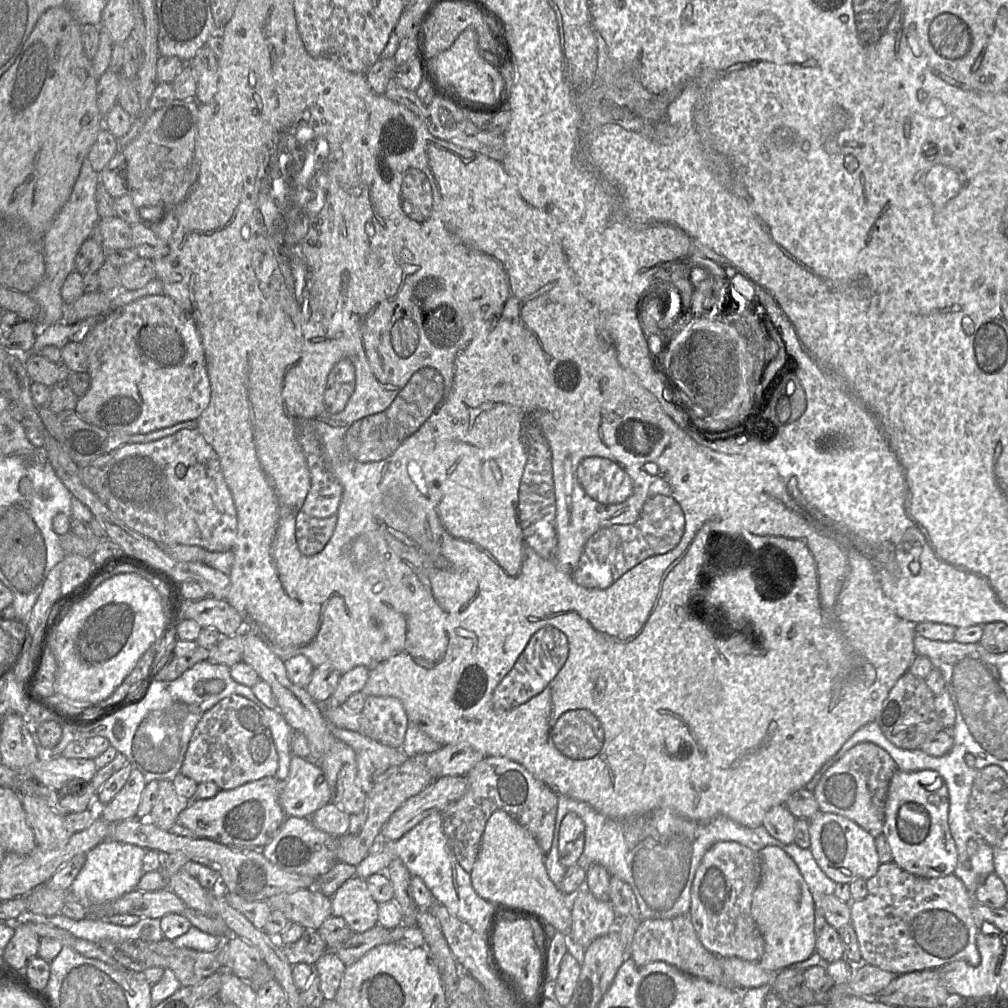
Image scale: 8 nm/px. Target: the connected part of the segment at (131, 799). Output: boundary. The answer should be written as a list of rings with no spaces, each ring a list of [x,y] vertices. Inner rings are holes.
[[[133,768],[123,788],[110,802],[101,807],[101,817],[109,823],[118,823],[134,818],[146,785],[147,782],[143,774]]]

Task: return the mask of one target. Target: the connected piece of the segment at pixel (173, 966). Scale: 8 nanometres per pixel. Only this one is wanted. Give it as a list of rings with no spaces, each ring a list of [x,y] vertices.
[[[164,938],[158,942],[145,942],[142,940],[102,940],[96,944],[126,969],[135,972],[144,972],[146,969],[155,966],[170,969],[182,986],[193,986],[225,968],[226,952],[224,946],[227,943],[227,938],[221,939],[221,942],[216,949],[211,952],[200,952],[188,948],[178,948],[172,941]]]

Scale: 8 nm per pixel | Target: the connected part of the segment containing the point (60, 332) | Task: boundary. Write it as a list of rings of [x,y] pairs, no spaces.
[[[103,315],[86,318],[74,324],[55,323],[42,331],[35,339],[29,354],[39,354],[45,346],[59,349],[70,342],[81,343],[88,331],[103,318]]]

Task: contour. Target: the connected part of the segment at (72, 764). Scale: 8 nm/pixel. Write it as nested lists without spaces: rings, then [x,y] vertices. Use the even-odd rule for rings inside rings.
[[[58,756],[47,761],[38,759],[30,767],[30,775],[39,784],[57,791],[73,779],[90,782],[97,770],[93,759]]]

